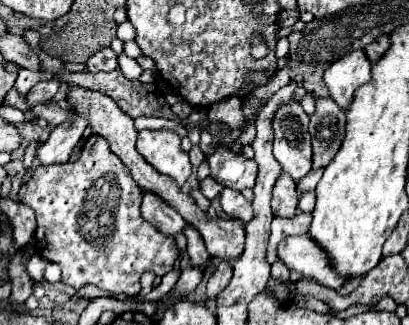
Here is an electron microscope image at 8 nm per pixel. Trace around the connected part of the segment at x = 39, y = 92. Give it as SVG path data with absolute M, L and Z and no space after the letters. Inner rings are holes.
M48 80L48 82L38 82L28 94L26 94L26 100L28 104L36 106L36 104L42 104L42 102L50 102L52 96L58 92L60 88L60 82L58 80Z

